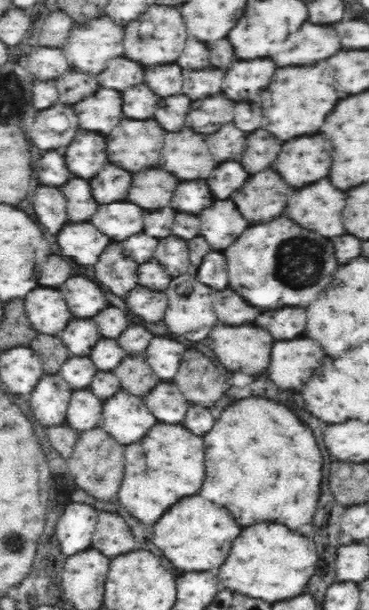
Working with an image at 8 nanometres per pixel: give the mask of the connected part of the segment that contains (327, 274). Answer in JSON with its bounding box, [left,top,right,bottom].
[227,218,337,306]

